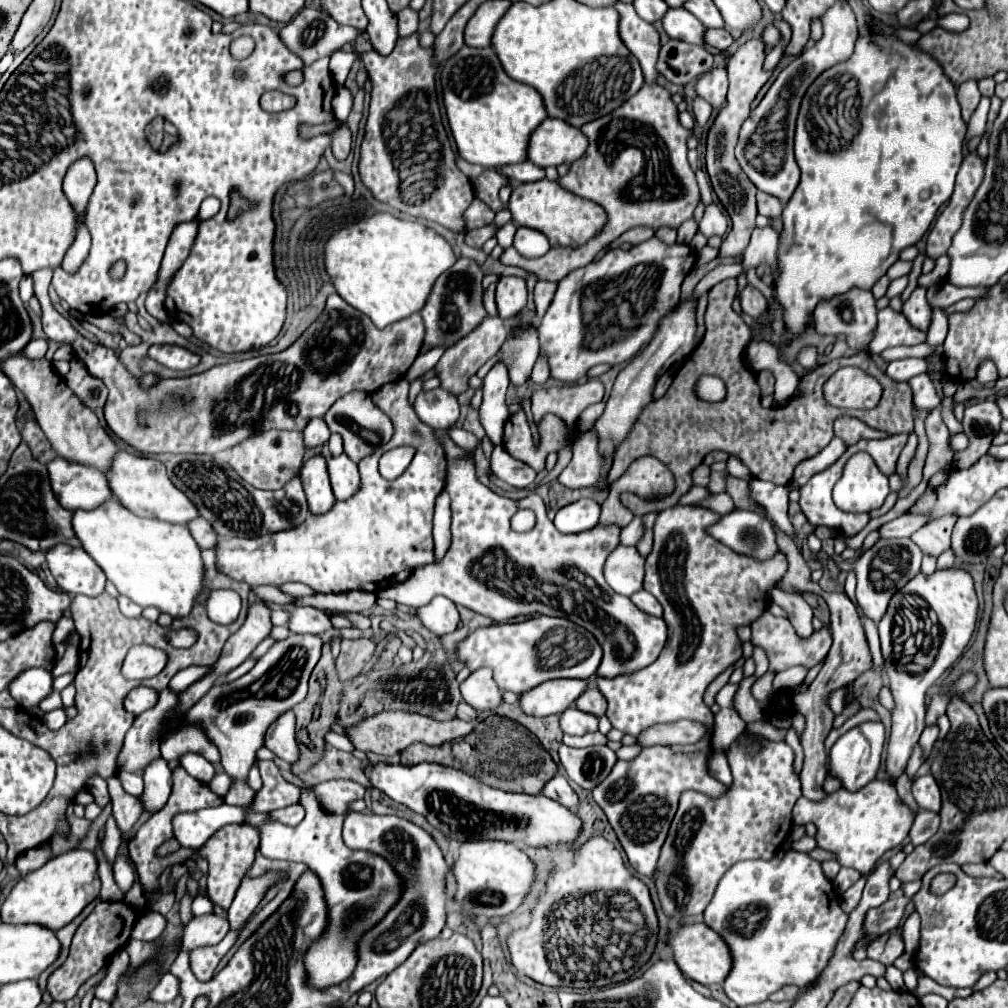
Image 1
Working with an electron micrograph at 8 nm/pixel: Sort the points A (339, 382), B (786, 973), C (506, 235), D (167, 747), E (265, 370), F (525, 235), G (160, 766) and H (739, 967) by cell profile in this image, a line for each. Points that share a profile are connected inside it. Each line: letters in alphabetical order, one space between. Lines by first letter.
A E
B H
C
D
F
G

